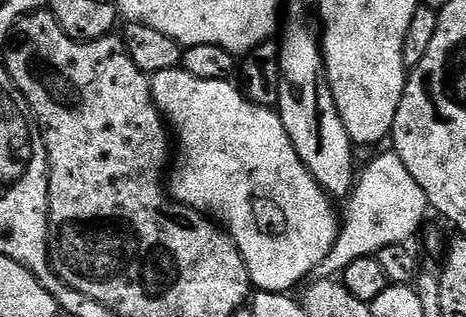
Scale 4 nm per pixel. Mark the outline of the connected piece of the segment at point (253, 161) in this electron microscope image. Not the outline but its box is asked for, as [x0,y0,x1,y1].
[150,66,340,293]

